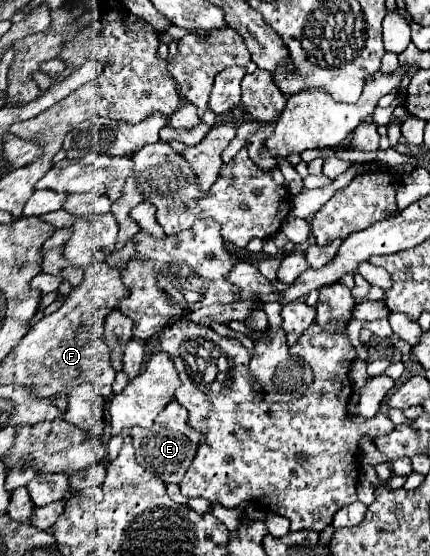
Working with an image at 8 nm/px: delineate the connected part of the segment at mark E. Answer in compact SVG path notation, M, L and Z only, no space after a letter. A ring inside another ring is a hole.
M170 400L168 406L154 420L152 428L130 428L130 438L136 448L136 460L144 468L152 470L166 484L168 482L178 484L184 478L186 470L190 468L200 446L200 438L204 438L204 434L194 430L188 424L188 412L176 400Z

